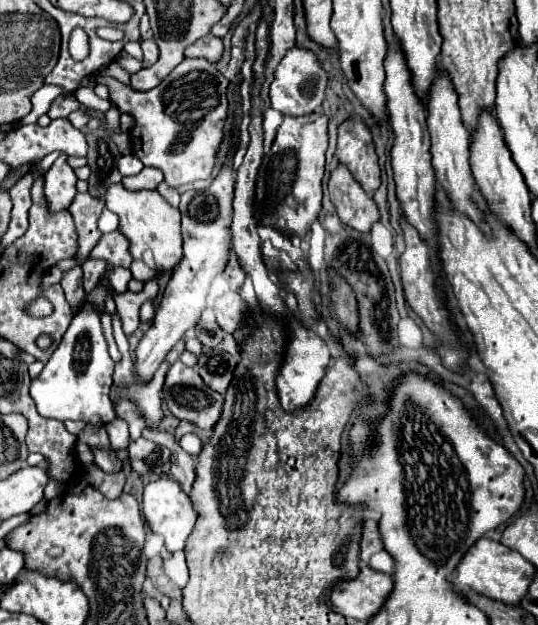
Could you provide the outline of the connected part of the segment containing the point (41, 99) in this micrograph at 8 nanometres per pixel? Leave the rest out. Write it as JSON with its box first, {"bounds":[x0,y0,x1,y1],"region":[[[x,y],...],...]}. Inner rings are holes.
{"bounds":[19,85,63,125],"region":[[[43,85],[32,96],[32,110],[29,115],[19,121],[19,125],[36,123],[40,116],[47,113],[51,103],[62,93],[63,90],[59,86]]]}

